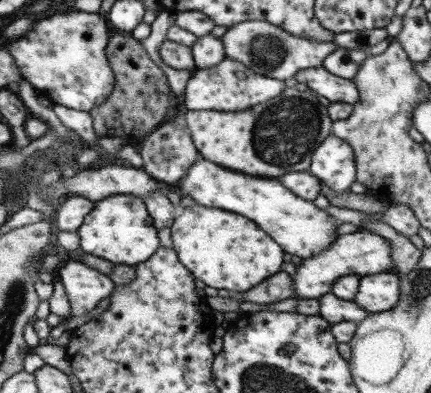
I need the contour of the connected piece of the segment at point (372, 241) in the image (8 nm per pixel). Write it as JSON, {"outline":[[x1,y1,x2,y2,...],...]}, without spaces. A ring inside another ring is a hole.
{"outline":[[360,229,349,234,338,235,329,247,321,253,301,259,296,272,290,276,293,284,293,299,319,300,329,292,331,285,339,277,355,274,357,276,375,275,381,272,393,272,391,248,389,242,381,236]]}

